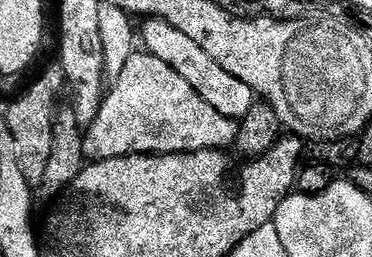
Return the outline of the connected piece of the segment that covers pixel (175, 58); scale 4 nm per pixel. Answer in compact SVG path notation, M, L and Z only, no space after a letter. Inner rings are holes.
M152 18L145 24L148 25L144 28L144 36L142 32L143 47L152 55L162 58L162 62L166 62L174 70L178 70L178 74L182 74L182 78L186 78L186 82L190 82L190 86L194 86L194 90L198 90L198 94L202 94L202 98L206 98L206 102L210 102L210 106L218 110L218 114L226 114L231 120L239 121L241 116L252 109L252 88L222 70L222 66L218 66L218 62L214 62L214 58L210 58L210 54L206 54L202 46L198 46L198 42L194 42L194 38L186 38L182 30L170 26L165 20Z

